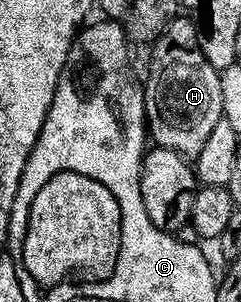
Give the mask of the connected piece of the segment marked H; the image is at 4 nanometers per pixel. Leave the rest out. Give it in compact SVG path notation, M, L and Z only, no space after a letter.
M175 17L152 44L154 60L146 79L144 75L146 125L157 146L197 157L222 119L220 73L204 57L199 24L197 27L192 20L182 18Z

